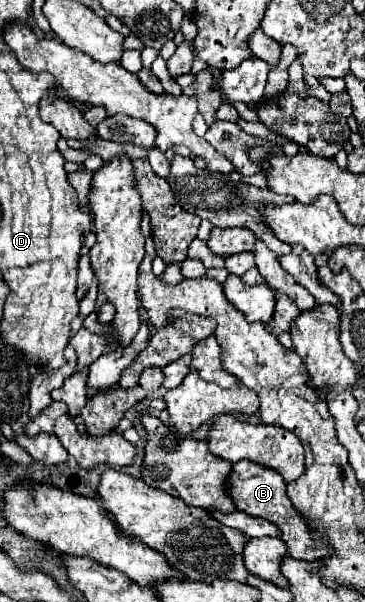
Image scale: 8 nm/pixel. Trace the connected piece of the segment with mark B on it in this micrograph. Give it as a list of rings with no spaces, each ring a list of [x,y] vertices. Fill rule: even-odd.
[[[246,460],[236,462],[232,466],[232,474],[228,478],[228,490],[236,498],[238,510],[242,510],[242,512],[246,512],[250,516],[266,518],[266,520],[274,522],[280,528],[280,532],[282,532],[280,538],[286,542],[288,554],[294,556],[296,560],[316,562],[316,560],[330,558],[334,554],[334,550],[332,550],[332,546],[328,544],[326,538],[314,540],[314,536],[310,532],[310,526],[308,526],[308,520],[302,514],[298,514],[298,510],[290,502],[288,494],[286,494],[286,480],[276,470],[270,470],[266,466],[246,462]]]

